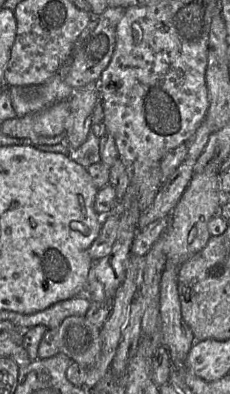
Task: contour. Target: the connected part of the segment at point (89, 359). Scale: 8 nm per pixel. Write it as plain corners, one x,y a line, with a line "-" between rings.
69,316
60,326
46,331
39,345
38,359
64,353
88,369
95,364
101,350
100,330
89,324
85,316

